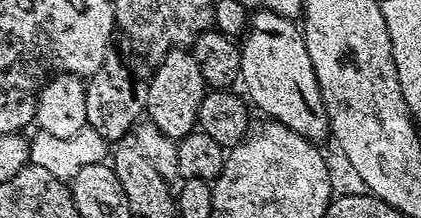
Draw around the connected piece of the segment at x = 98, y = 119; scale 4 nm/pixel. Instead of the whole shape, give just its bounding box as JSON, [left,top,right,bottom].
[85,46,151,141]

